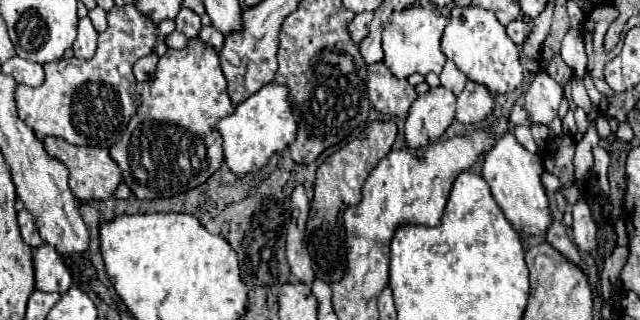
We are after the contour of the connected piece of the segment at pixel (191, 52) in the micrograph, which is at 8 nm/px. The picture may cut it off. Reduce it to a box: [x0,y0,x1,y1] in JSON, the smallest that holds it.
[110,38,234,200]

